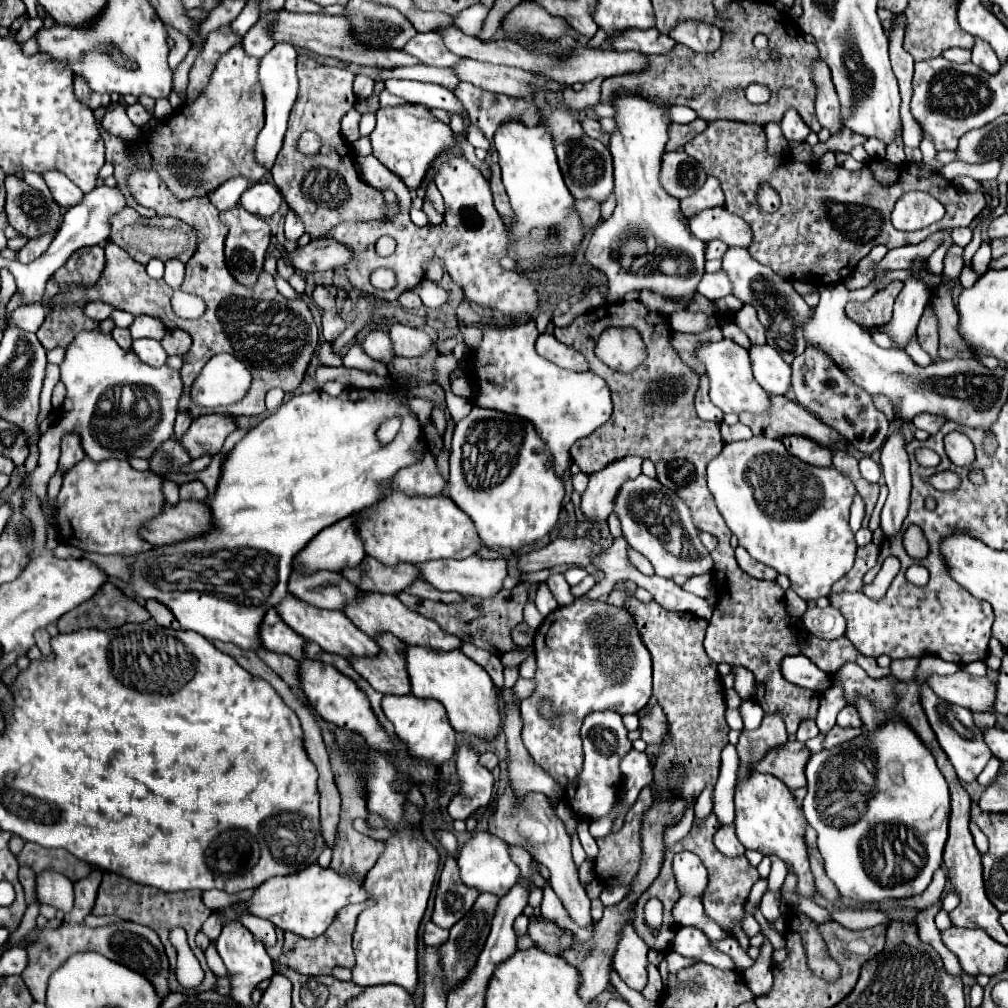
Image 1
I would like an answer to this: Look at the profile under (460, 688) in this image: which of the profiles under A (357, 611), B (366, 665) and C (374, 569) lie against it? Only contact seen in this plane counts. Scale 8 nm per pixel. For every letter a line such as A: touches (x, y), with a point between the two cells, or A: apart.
A: touches (431, 648)
B: touches (406, 669)
C: apart

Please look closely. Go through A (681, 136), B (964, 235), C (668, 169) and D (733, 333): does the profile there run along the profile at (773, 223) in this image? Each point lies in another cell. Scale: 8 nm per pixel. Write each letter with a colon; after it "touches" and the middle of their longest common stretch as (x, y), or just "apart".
A: touches (695, 136)
B: touches (958, 226)
C: touches (695, 160)
D: apart

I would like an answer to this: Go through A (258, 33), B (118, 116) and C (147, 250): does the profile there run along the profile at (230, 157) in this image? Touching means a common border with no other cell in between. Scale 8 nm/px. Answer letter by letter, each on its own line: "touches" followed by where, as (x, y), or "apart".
A: touches (248, 55)
B: touches (119, 136)
C: touches (133, 209)

